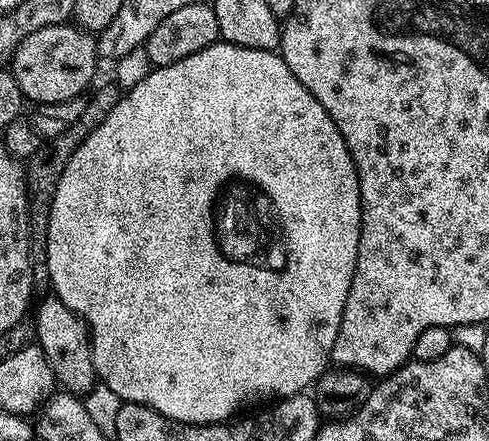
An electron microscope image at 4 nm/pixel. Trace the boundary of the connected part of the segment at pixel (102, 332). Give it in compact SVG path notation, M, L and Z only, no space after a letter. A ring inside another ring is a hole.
M221 41L174 64L151 69L139 84L129 88L128 95L130 99L123 98L120 106L112 109L112 113L88 133L76 153L72 153L56 185L46 226L46 275L57 299L64 301L72 313L86 322L95 376L122 401L146 403L164 417L181 423L220 423L237 416L249 399L274 401L305 392L322 378L330 363L332 345L340 329L356 269L362 228L362 198L356 165L340 129L336 129L336 121L332 121L328 109L296 81L281 54ZM266 195L282 222L282 231L277 217L266 215ZM278 259L286 259L283 271L278 271Z

